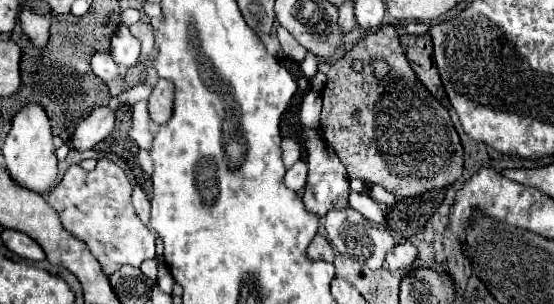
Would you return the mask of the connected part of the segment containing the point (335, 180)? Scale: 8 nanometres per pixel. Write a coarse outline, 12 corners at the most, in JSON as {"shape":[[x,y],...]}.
{"shape":[[304,129],[306,211],[348,209],[350,179],[318,129]]}

